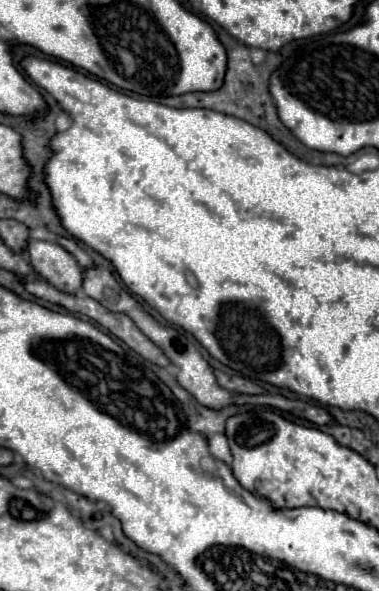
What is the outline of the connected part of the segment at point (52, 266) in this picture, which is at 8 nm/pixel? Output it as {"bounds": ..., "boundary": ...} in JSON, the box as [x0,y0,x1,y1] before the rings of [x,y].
{"bounds":[27,239,83,293],"boundary":[[[31,239],[27,241],[27,251],[29,251],[29,261],[35,267],[35,271],[45,281],[55,285],[59,291],[75,293],[81,289],[83,271],[79,263],[75,261],[75,257],[67,253],[61,245]]]}

